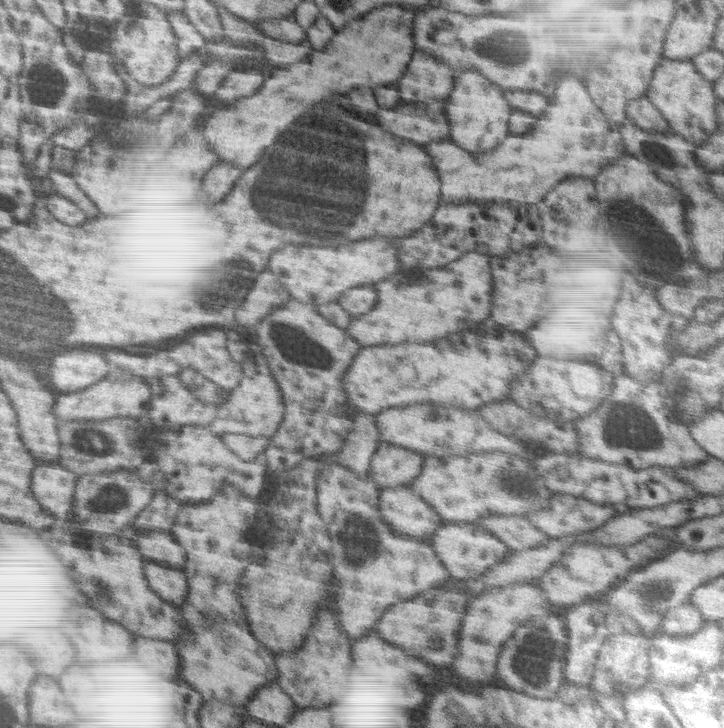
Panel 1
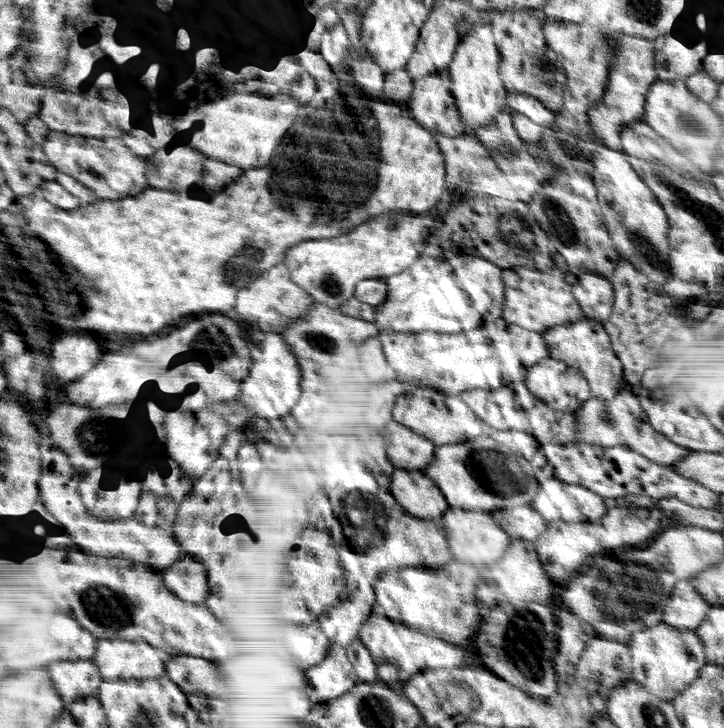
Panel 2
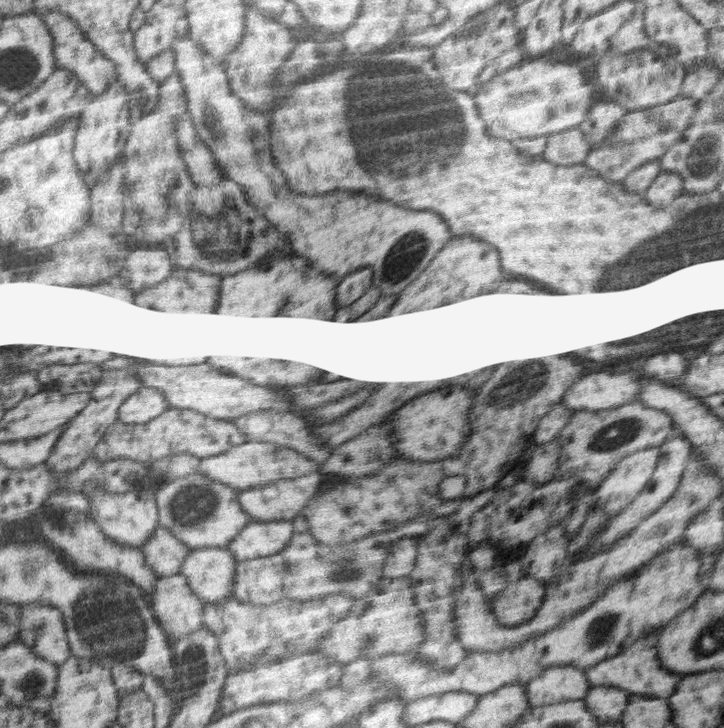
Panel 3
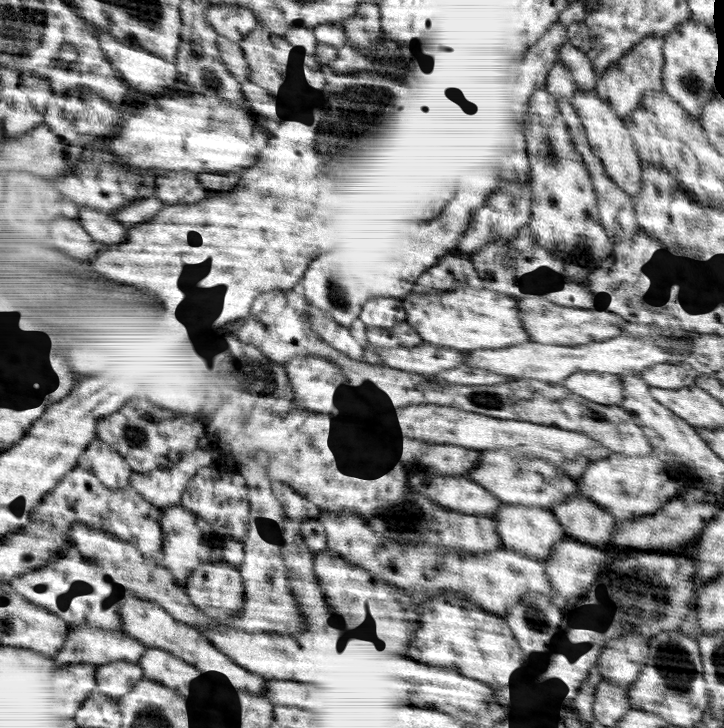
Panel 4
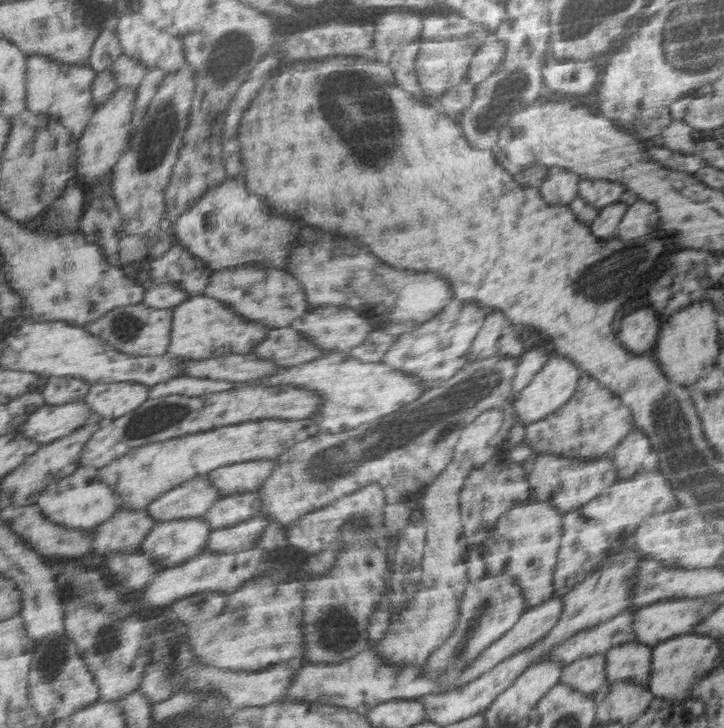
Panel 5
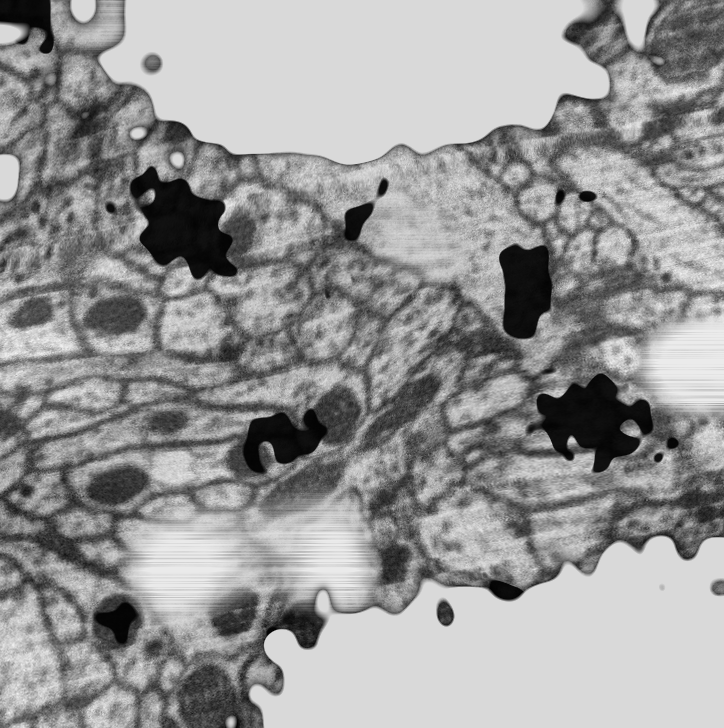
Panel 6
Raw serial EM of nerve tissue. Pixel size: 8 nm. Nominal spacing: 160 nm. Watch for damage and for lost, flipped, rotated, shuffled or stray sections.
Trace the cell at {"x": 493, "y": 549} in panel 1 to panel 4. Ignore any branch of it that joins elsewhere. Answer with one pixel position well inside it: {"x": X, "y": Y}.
{"x": 530, "y": 531}

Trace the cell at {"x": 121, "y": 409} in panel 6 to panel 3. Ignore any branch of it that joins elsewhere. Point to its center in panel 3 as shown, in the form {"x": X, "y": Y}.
{"x": 42, "y": 412}

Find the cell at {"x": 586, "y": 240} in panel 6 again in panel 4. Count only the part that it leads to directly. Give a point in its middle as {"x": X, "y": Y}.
{"x": 105, "y": 231}

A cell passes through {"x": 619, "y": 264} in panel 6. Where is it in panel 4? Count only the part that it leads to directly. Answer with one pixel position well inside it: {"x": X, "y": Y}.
{"x": 68, "y": 237}

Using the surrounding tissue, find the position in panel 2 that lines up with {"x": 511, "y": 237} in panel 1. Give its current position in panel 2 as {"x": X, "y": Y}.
{"x": 512, "y": 240}

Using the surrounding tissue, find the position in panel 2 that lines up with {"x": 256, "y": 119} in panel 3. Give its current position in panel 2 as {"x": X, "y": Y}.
{"x": 460, "y": 143}

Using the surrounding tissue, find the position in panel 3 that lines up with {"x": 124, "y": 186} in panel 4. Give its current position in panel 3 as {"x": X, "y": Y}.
{"x": 609, "y": 148}

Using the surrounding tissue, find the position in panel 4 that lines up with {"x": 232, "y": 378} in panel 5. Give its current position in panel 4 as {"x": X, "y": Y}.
{"x": 470, "y": 368}

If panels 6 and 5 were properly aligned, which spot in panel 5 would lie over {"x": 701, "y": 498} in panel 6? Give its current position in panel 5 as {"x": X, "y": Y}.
{"x": 694, "y": 500}

